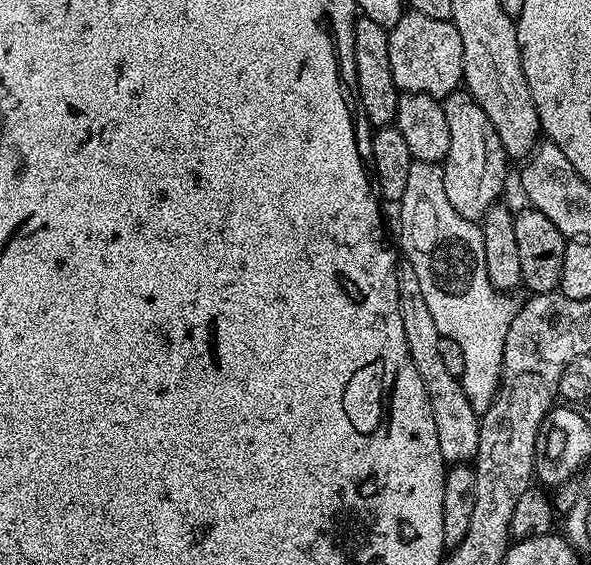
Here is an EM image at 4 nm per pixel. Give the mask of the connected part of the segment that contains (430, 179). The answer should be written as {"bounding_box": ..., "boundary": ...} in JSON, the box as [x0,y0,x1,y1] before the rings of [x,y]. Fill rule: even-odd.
{"bounding_box":[398,161,516,415],"boundary":[[[414,161],[408,171],[408,187],[404,187],[404,195],[400,202],[398,217],[402,220],[402,249],[406,252],[405,260],[416,271],[416,279],[420,279],[420,287],[424,291],[424,299],[428,302],[428,311],[432,311],[432,319],[436,322],[436,331],[441,337],[453,339],[464,351],[464,375],[460,379],[464,395],[468,395],[468,403],[472,403],[475,411],[481,415],[488,411],[490,402],[498,393],[502,383],[502,356],[504,355],[504,339],[508,335],[508,327],[516,312],[513,296],[499,295],[488,277],[488,267],[484,253],[484,239],[481,228],[475,222],[464,219],[448,203],[448,195],[444,191],[443,166],[432,162]]]}

